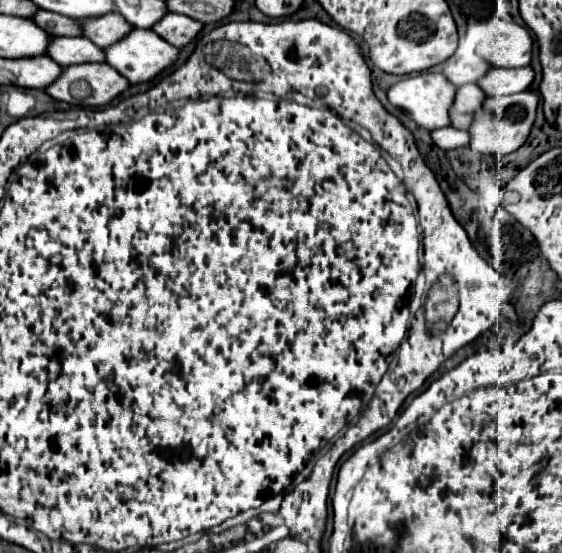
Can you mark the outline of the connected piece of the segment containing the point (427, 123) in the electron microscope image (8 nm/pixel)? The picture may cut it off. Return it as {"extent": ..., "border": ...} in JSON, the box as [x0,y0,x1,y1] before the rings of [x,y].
{"extent":[388,71,456,129],"border":[[[424,71],[418,73],[414,77],[402,79],[398,83],[394,83],[388,89],[388,101],[402,109],[416,125],[424,127],[424,129],[440,129],[440,127],[448,127],[448,109],[452,105],[452,97],[456,93],[456,87],[442,75],[436,71]]]}

